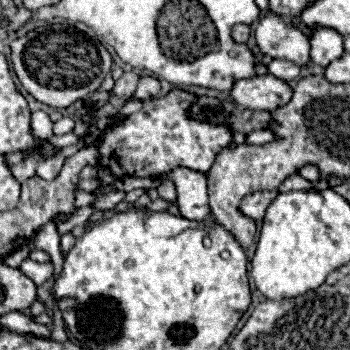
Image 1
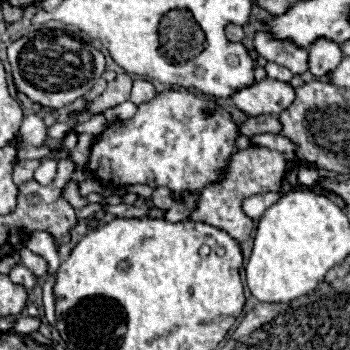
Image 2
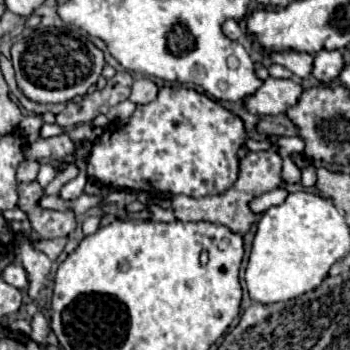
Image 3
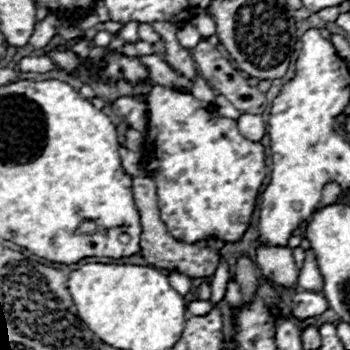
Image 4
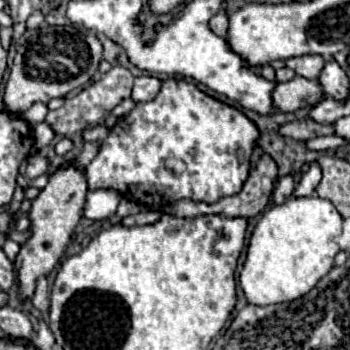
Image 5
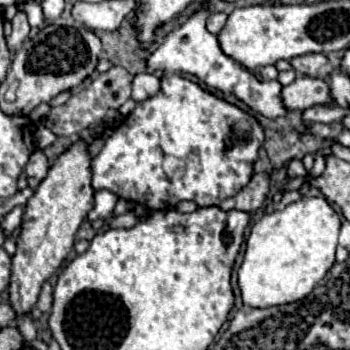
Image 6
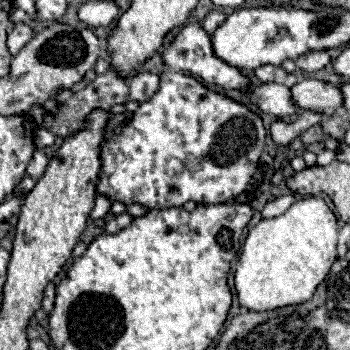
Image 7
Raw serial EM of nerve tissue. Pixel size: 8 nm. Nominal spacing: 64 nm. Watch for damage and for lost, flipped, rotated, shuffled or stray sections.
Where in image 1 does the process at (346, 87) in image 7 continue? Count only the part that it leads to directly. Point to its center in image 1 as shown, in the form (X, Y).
(326, 45)

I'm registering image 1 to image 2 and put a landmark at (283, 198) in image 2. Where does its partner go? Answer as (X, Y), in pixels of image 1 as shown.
(288, 194)

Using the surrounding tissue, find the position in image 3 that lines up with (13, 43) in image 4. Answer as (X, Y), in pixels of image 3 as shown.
(11, 305)

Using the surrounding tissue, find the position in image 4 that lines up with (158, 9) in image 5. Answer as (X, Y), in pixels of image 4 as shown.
(333, 122)

